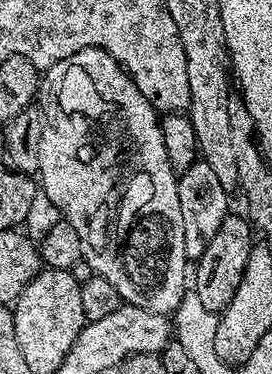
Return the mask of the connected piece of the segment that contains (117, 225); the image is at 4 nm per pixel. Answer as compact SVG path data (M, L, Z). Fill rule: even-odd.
M83 49L70 59L62 59L54 63L43 74L38 90L38 108L42 119L42 147L40 148L40 167L38 181L42 190L50 197L54 207L60 212L61 218L78 231L78 239L82 239L82 251L84 261L89 265L91 272L98 277L110 279L118 291L121 302L133 305L139 309L145 309L151 313L175 314L180 300L184 298L186 286L184 286L184 265L189 264L188 257L184 253L184 232L182 231L182 207L178 207L178 177L172 172L170 163L166 159L166 143L162 143L162 131L160 130L160 117L158 111L138 91L127 71L125 71L109 53L101 49Z

